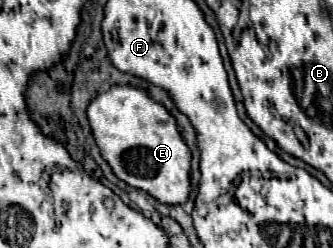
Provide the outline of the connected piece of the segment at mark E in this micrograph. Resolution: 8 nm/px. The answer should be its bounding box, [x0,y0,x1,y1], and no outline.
[88,86,190,204]

